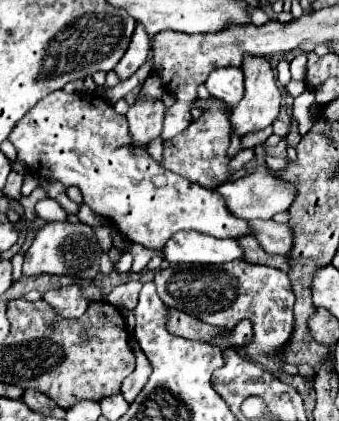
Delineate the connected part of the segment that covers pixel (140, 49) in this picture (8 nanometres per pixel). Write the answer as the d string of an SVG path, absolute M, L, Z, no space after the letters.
M137 24L135 34L133 34L131 44L129 44L129 50L125 52L121 62L113 68L115 74L119 76L119 80L127 80L145 62L147 52L149 52L149 36L147 36L145 28L141 24Z

